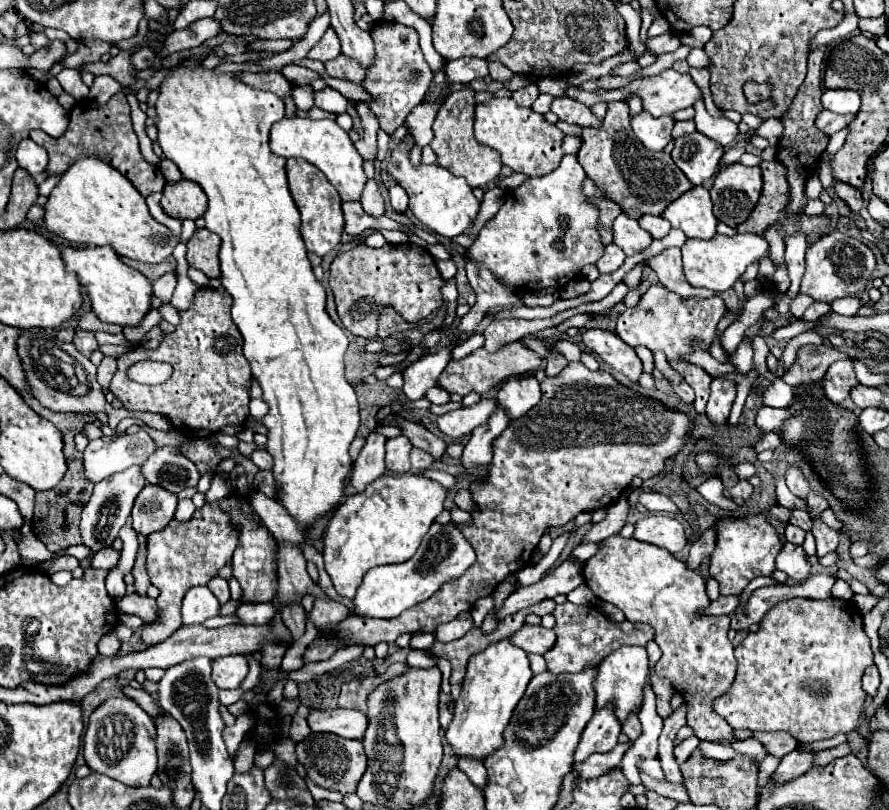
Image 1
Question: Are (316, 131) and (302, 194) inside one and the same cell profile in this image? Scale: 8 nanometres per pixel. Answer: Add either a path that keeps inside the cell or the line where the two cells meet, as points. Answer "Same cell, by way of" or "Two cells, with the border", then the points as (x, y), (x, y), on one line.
Two cells, with the border (286, 160), (298, 157), (317, 167), (325, 175), (327, 181), (337, 189), (342, 202)

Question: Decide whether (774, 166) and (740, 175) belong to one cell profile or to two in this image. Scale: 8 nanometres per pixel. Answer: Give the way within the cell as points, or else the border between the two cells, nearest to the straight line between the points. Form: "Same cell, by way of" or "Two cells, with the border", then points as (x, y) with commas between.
Two cells, with the border (736, 228), (743, 221), (747, 220), (747, 217), (753, 211), (761, 196), (763, 176), (759, 166)

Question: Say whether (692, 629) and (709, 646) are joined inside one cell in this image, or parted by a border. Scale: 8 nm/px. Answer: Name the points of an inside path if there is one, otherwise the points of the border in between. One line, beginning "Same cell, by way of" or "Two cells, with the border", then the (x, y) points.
Same cell, by way of (698, 638)

